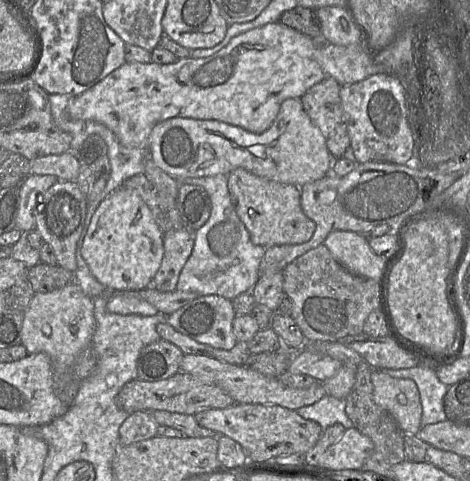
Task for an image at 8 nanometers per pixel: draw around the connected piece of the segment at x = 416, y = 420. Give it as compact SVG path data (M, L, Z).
M373 370L371 381L374 402L391 415L404 435L417 434L421 428L422 405L416 383L411 379L394 378L379 370Z

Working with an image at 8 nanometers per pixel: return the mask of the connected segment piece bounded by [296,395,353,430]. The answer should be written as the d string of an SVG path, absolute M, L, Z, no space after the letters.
M326 395L314 404L301 407L296 411L302 418L317 422L322 430L336 423L348 429L353 427L353 423L347 416L345 408L345 399Z

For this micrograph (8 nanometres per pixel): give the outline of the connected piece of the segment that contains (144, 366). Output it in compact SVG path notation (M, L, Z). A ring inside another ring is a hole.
M160 338L141 351L137 362L138 378L144 381L167 379L180 371L183 356L176 345Z

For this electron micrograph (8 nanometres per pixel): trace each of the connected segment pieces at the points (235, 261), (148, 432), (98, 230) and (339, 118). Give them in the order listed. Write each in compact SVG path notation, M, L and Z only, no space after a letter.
M228 175L175 179L178 184L203 187L211 200L210 217L194 232L193 250L179 275L176 289L200 296L219 295L229 300L250 292L260 278L259 266L266 248L251 241L247 228L237 215L228 191Z
M136 411L128 415L119 429L119 445L129 445L157 435L159 424L152 412Z
M119 187L107 195L90 219L80 255L107 291L140 291L151 285L164 254L164 233L147 204L132 190Z
M326 77L301 97L305 112L320 129L335 159L342 158L351 146L340 97L341 87L334 78Z

